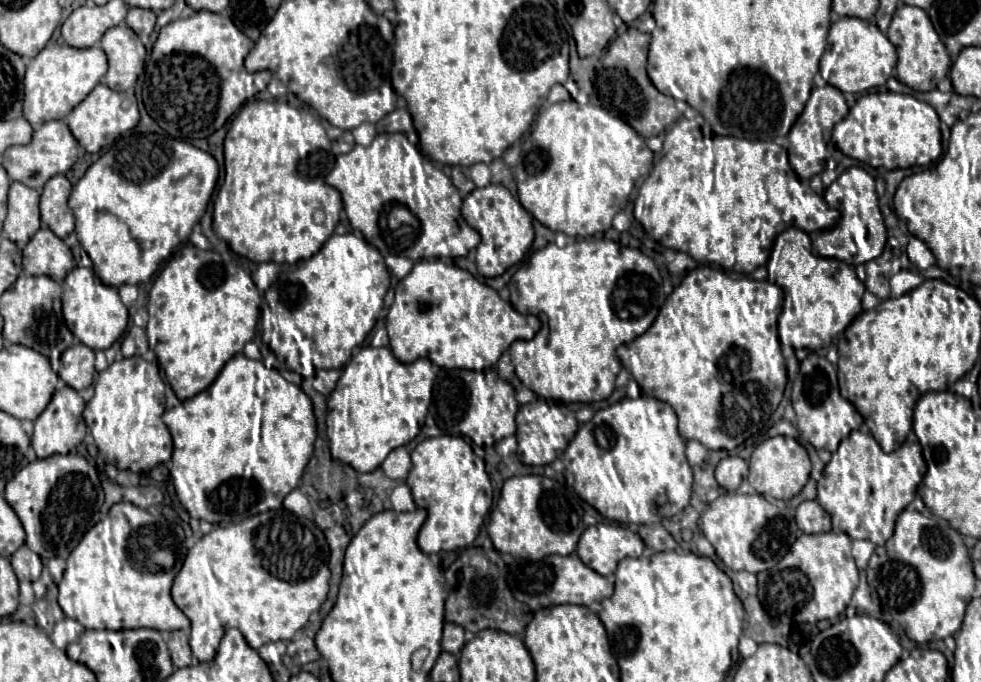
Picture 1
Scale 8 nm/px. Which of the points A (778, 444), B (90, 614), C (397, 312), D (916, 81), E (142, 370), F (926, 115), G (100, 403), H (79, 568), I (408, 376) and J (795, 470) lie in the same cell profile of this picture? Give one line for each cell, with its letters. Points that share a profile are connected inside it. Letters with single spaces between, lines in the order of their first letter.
A J
B H
C
D
E G
F
I

